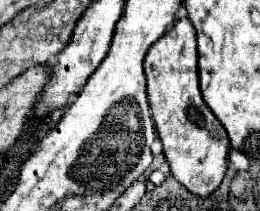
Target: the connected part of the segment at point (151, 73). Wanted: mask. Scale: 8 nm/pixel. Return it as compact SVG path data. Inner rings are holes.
M177 19L173 29L169 29L149 49L145 57L145 75L151 117L159 139L163 141L173 177L195 195L211 195L221 185L227 171L229 137L201 97L197 75L197 37L189 19Z

